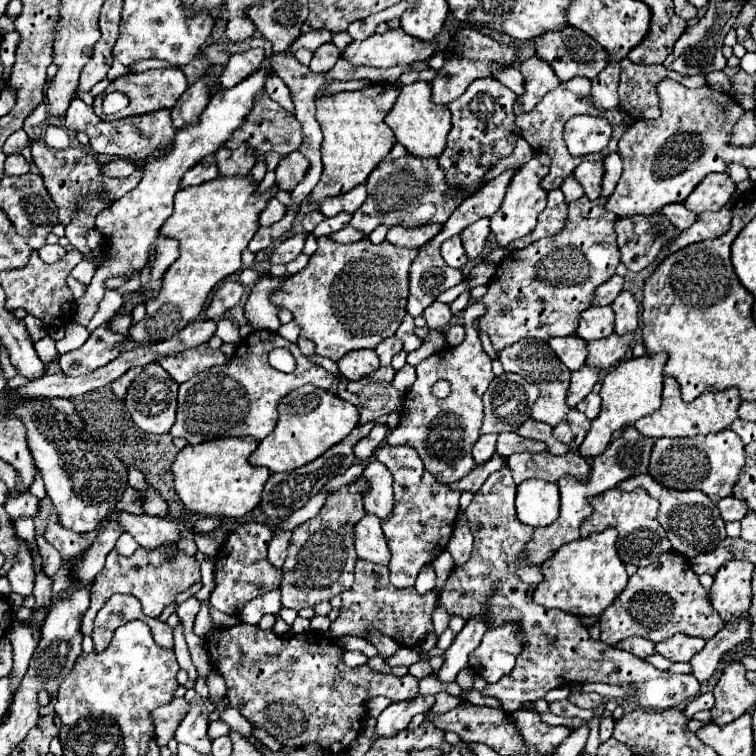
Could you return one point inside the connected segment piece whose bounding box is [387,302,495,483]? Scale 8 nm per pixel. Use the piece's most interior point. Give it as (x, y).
(443, 431)

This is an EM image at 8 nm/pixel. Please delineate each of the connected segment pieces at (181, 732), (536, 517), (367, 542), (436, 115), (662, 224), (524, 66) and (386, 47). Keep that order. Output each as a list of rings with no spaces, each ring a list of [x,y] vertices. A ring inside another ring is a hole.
[[[189,689],[185,693],[185,699],[193,703],[193,709],[185,715],[185,719],[177,727],[175,739],[179,743],[191,745],[195,751],[199,751],[203,755],[211,755],[211,741],[207,739],[205,725],[209,725],[207,711],[213,711],[213,705],[209,703],[209,699],[197,697],[197,693],[193,689]]]
[[[529,479],[517,487],[517,517],[531,527],[543,527],[559,515],[559,489],[557,483]]]
[[[367,513],[353,527],[353,531],[355,531],[355,551],[359,559],[379,563],[379,565],[389,565],[391,553],[385,535],[381,531],[381,519]]]
[[[417,81],[413,85],[403,85],[401,93],[387,113],[385,123],[393,129],[395,139],[409,151],[409,155],[431,159],[439,157],[445,151],[447,135],[451,131],[451,113],[447,107],[439,107],[431,103],[431,85],[425,81]]]
[[[653,213],[651,217],[619,217],[615,221],[615,233],[621,261],[629,271],[641,271],[657,261],[663,247],[667,247],[679,231],[663,213]]]
[[[539,57],[521,61],[519,69],[525,77],[525,93],[521,97],[517,97],[517,101],[513,105],[515,115],[531,111],[543,99],[545,93],[549,93],[551,89],[555,89],[561,83],[559,77],[553,73],[553,69]]]
[[[389,29],[383,35],[371,35],[363,41],[351,41],[341,53],[341,59],[355,67],[393,67],[415,61],[427,61],[435,53],[437,45],[427,41],[417,41],[409,37],[403,29]]]

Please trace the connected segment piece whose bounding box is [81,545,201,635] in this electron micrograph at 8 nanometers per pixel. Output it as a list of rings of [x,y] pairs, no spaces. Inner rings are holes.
[[[175,545],[165,547],[165,549],[145,549],[139,547],[131,557],[123,557],[119,553],[109,553],[105,567],[97,573],[93,585],[91,585],[91,605],[83,617],[81,623],[81,633],[83,635],[91,635],[91,627],[93,627],[93,619],[97,615],[97,611],[105,605],[105,601],[115,595],[115,593],[129,593],[133,597],[137,597],[143,605],[143,613],[147,617],[159,617],[161,611],[171,605],[175,601],[175,597],[189,589],[191,585],[201,581],[201,571],[199,571],[199,561],[195,557],[185,555],[183,551],[179,551]],[[151,565],[157,565],[151,567]]]

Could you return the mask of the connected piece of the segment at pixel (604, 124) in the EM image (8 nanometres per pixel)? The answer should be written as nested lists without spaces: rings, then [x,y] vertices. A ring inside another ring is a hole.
[[[575,115],[565,123],[563,136],[569,153],[583,157],[603,151],[613,137],[613,127],[605,117]]]

